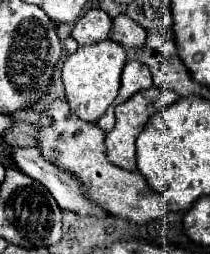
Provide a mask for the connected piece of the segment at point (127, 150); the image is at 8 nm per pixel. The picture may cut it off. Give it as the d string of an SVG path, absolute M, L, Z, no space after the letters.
M157 85L145 89L145 91L139 91L135 93L131 99L127 99L125 103L117 105L115 107L115 117L117 117L117 123L115 127L105 135L105 147L107 147L107 157L113 165L125 169L125 171L137 171L135 167L135 139L137 135L143 131L145 123L149 121L149 117L153 113L159 111L157 107L157 101L159 101L159 95L161 95L161 89Z

